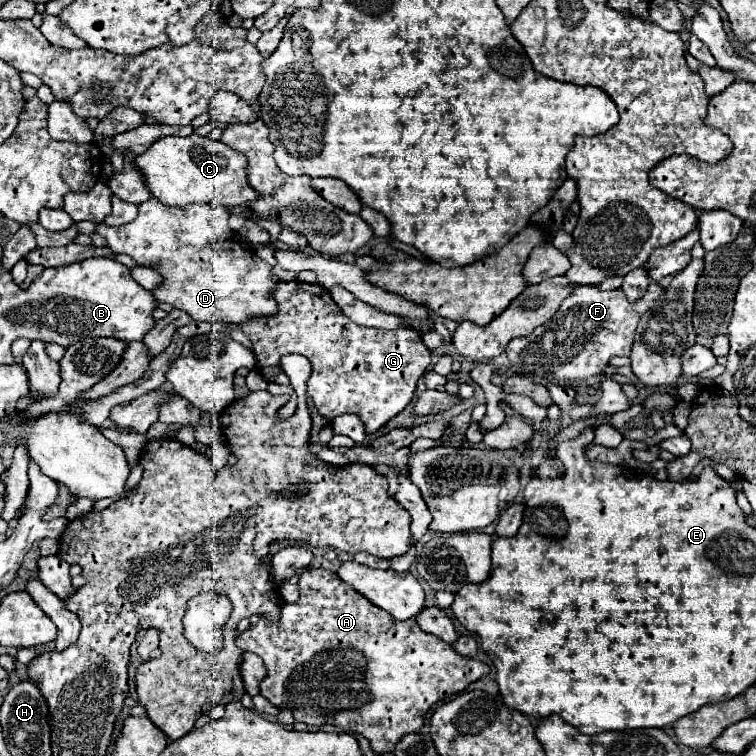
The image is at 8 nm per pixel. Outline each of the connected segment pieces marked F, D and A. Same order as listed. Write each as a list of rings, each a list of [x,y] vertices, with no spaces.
[[[652,280],[642,298],[630,302],[622,288],[616,290],[600,290],[598,286],[576,286],[570,296],[562,302],[558,312],[552,316],[548,324],[538,326],[530,336],[514,338],[506,346],[506,356],[510,360],[510,370],[520,376],[530,376],[534,382],[550,384],[552,380],[570,380],[570,378],[598,378],[602,398],[598,400],[591,415],[600,412],[614,414],[626,410],[630,406],[626,394],[620,384],[612,378],[604,376],[604,368],[610,366],[610,360],[616,356],[630,356],[630,348],[634,342],[634,332],[640,318],[654,308],[658,296],[662,296],[664,288]]]
[[[152,196],[150,200],[138,204],[138,216],[136,216],[132,222],[128,222],[128,224],[124,224],[124,226],[118,226],[118,228],[112,228],[112,226],[106,226],[106,224],[96,224],[96,232],[108,240],[108,248],[110,248],[112,252],[130,254],[138,264],[150,266],[150,268],[154,268],[154,270],[162,276],[162,282],[152,290],[152,294],[154,294],[154,298],[156,298],[158,302],[168,302],[168,304],[172,304],[174,308],[188,312],[194,320],[240,324],[242,320],[248,320],[248,318],[254,318],[254,316],[268,316],[268,314],[274,314],[274,312],[276,312],[276,302],[272,300],[272,290],[276,288],[278,278],[272,274],[272,266],[270,266],[270,264],[266,264],[262,258],[258,258],[258,256],[252,252],[252,248],[246,248],[246,246],[242,246],[242,244],[238,242],[236,232],[230,230],[230,226],[228,226],[228,216],[230,216],[230,212],[228,212],[226,206],[216,206],[216,204],[190,204],[188,208],[164,206],[160,200],[154,200],[154,196]]]
[[[304,568],[298,580],[300,598],[294,604],[284,602],[278,620],[260,618],[256,626],[240,632],[236,646],[258,654],[266,666],[266,678],[260,682],[260,694],[278,708],[296,710],[296,720],[304,724],[334,724],[348,732],[358,732],[372,742],[374,752],[392,752],[396,742],[410,732],[420,732],[428,710],[462,692],[468,684],[488,674],[488,666],[454,652],[444,640],[424,632],[416,622],[398,622],[373,605],[360,592],[338,580],[338,574],[324,568]]]

